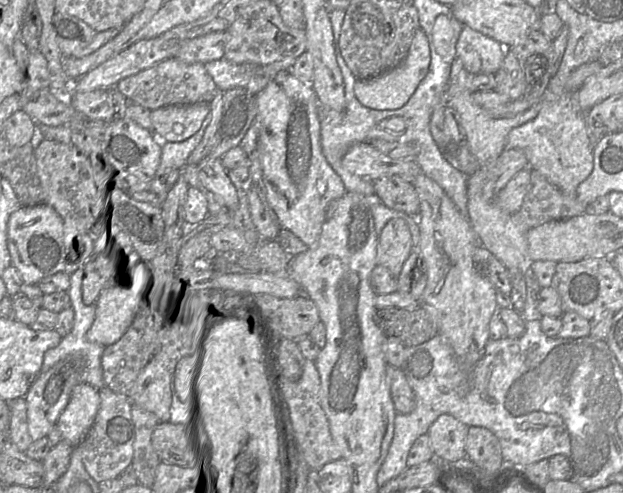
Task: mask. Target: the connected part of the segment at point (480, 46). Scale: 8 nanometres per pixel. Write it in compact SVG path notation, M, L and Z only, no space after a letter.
M463 25L456 42L456 57L473 74L495 74L505 55L505 47L469 26Z

